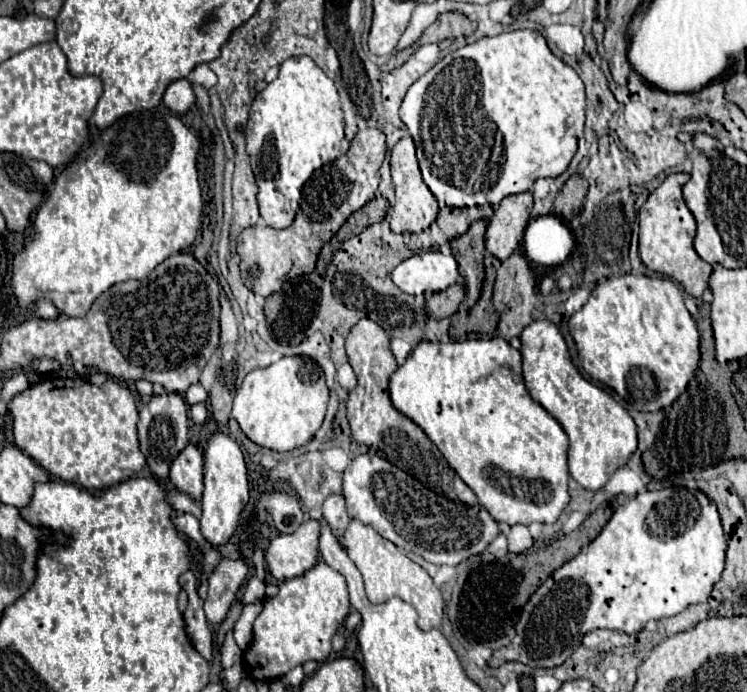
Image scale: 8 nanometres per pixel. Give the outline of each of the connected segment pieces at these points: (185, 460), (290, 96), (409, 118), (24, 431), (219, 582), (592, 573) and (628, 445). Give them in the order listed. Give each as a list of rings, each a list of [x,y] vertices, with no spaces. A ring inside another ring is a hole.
[[[189,443],[179,453],[179,457],[171,463],[169,479],[177,491],[187,493],[195,501],[201,499],[201,493],[203,493],[203,455],[197,451],[197,447],[193,443]]]
[[[311,57],[287,59],[277,79],[253,99],[245,133],[251,169],[259,187],[261,217],[269,227],[285,229],[295,219],[305,181],[315,169],[341,155],[341,141],[345,137],[343,111],[335,83]]]
[[[521,29],[497,37],[483,37],[443,57],[409,87],[399,115],[415,141],[423,181],[439,203],[449,207],[497,207],[507,195],[531,191],[537,179],[555,179],[567,171],[577,151],[578,139],[584,135],[585,86],[573,67],[551,53],[539,31]],[[485,117],[501,129],[501,161],[493,161],[493,165],[497,165],[497,183],[477,173],[477,169],[485,165],[485,145],[481,145],[481,149],[473,145],[473,153],[469,153],[469,129],[473,129],[473,137],[481,137],[481,133],[485,133]]]
[[[53,379],[39,381],[27,391],[19,393],[11,403],[15,445],[29,457],[33,457],[53,477],[67,483],[85,487],[89,491],[107,489],[115,483],[127,481],[145,469],[145,457],[139,451],[137,441],[137,401],[135,395],[119,381],[107,379],[105,385],[93,385],[83,379]]]
[[[221,559],[219,565],[207,577],[207,599],[205,599],[205,615],[211,625],[219,625],[227,613],[231,603],[235,601],[237,589],[243,585],[247,577],[247,565],[237,559]]]
[[[669,487],[669,489],[661,489],[661,491],[645,491],[639,493],[637,497],[629,499],[627,505],[617,507],[617,511],[613,513],[613,517],[609,519],[609,523],[603,527],[603,531],[597,535],[595,541],[591,541],[589,547],[585,547],[579,555],[575,555],[571,561],[567,561],[565,565],[561,565],[543,585],[539,585],[539,589],[531,595],[529,603],[525,605],[525,609],[521,611],[521,617],[515,625],[515,639],[511,641],[511,647],[515,649],[515,661],[521,661],[529,667],[557,667],[561,663],[565,663],[569,659],[569,655],[581,645],[581,639],[591,633],[593,629],[615,629],[615,631],[625,631],[625,633],[639,633],[647,621],[651,619],[663,619],[663,617],[671,617],[681,613],[683,609],[687,609],[693,603],[705,603],[713,585],[719,581],[723,567],[725,567],[725,535],[723,535],[723,527],[721,527],[721,517],[717,511],[717,505],[703,495],[701,491],[689,491],[685,487]]]
[[[533,321],[525,327],[521,353],[527,391],[561,423],[569,437],[571,477],[589,491],[603,489],[609,477],[637,451],[635,421],[607,391],[581,377],[571,363],[565,339],[551,321]]]

